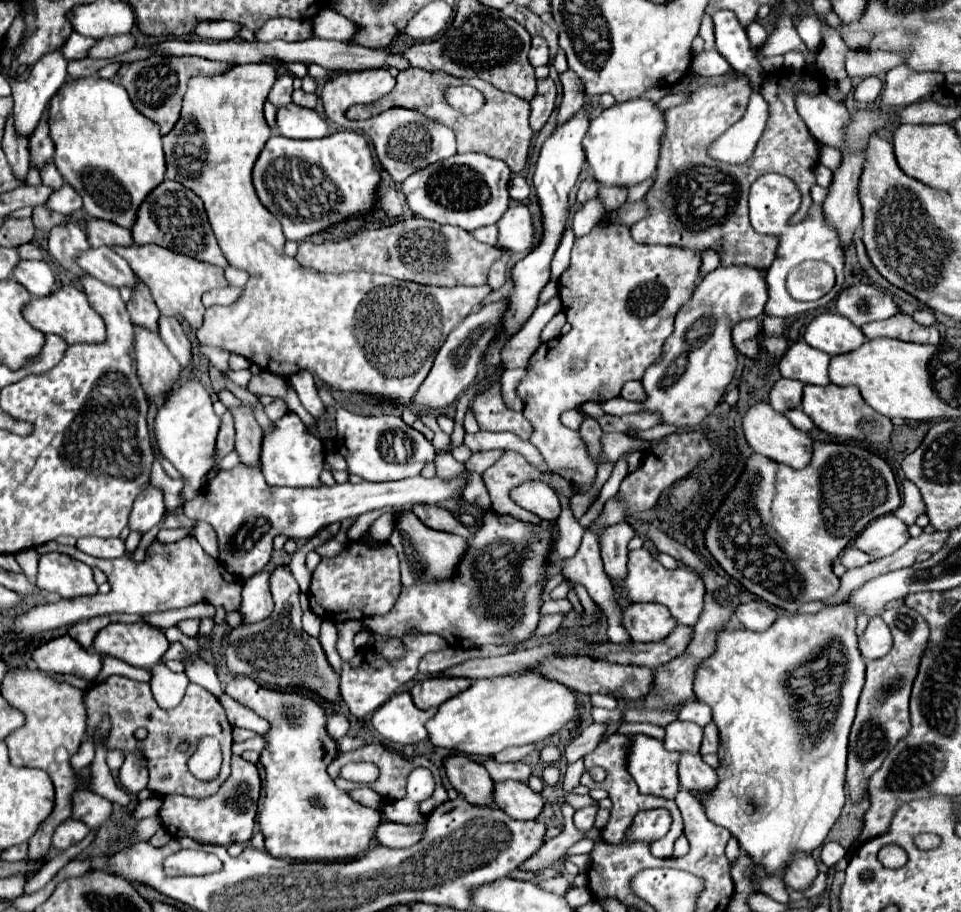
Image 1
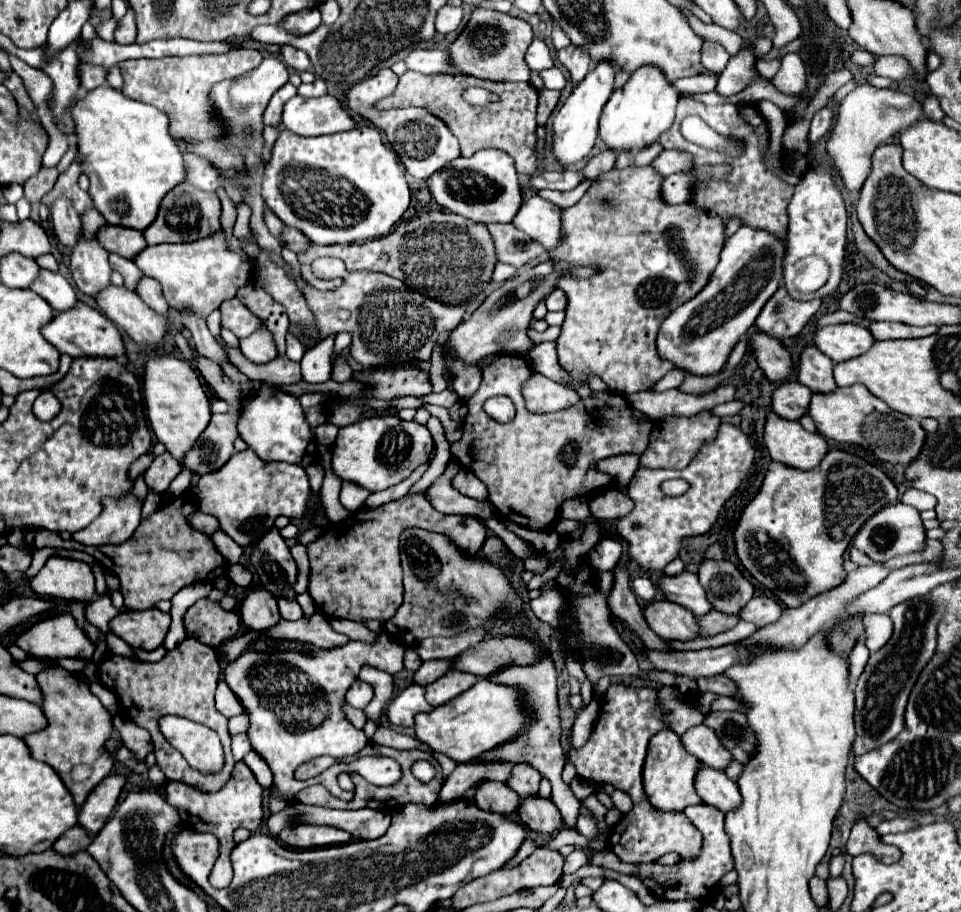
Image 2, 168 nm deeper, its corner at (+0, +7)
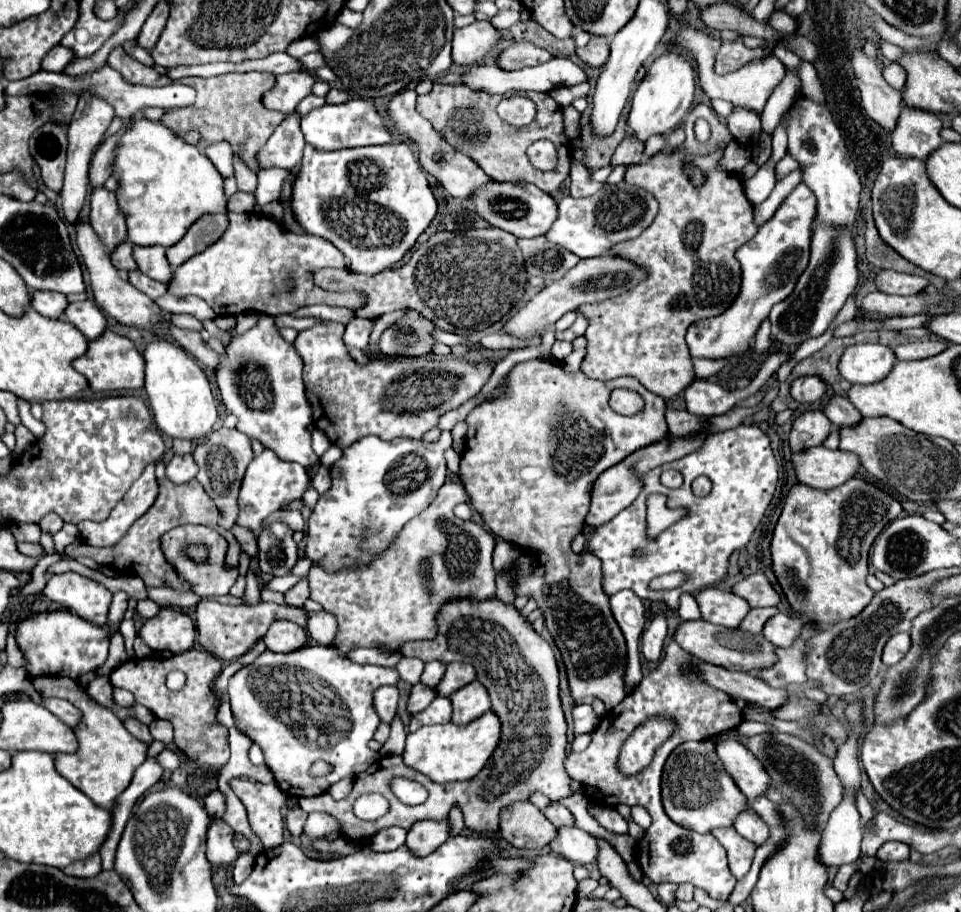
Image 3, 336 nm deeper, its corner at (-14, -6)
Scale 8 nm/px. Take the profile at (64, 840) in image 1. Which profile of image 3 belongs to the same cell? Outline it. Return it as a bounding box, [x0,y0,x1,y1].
[63,855,101,879]

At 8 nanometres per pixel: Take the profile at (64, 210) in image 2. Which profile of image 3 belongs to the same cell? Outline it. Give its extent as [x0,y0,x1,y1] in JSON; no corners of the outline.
[61,91,115,223]

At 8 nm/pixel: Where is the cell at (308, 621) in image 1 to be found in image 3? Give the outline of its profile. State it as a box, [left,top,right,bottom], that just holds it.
[197,599,307,663]

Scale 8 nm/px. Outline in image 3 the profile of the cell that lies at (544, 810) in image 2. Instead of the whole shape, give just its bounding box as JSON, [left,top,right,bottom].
[551,827,599,865]

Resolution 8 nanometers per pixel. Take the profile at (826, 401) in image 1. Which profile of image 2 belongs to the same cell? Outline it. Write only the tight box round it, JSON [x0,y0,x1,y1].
[809,384,925,466]

